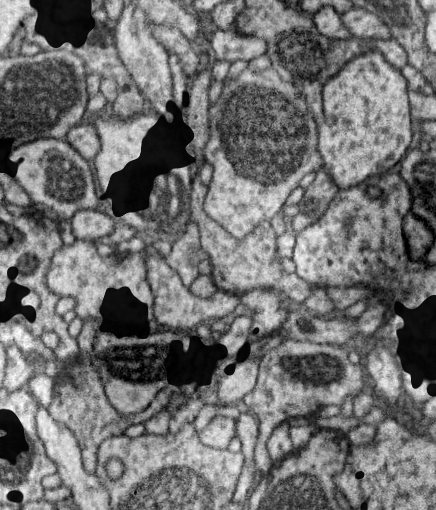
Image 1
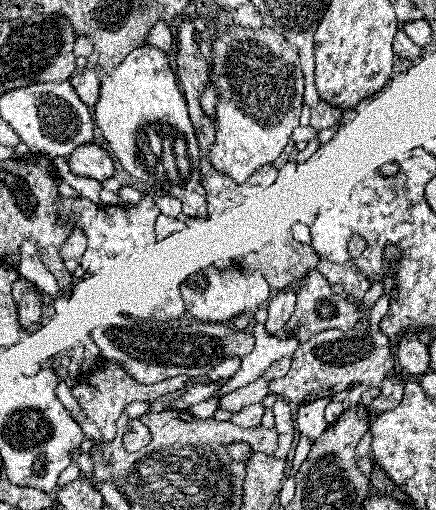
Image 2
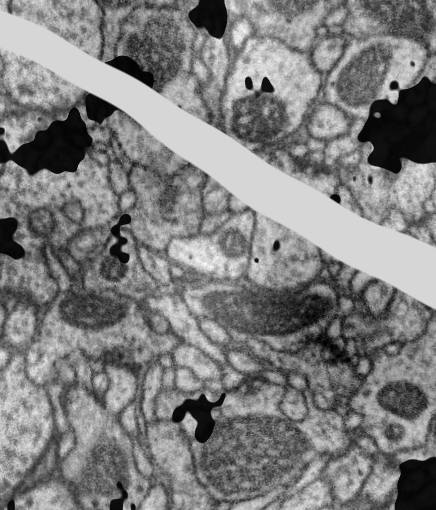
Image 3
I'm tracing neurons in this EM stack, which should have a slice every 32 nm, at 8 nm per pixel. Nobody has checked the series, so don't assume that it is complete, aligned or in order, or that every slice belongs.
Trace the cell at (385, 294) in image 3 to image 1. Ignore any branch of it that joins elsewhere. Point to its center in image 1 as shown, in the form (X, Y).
(18, 371)

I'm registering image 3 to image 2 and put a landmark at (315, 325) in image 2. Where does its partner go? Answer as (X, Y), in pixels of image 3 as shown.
(123, 282)

